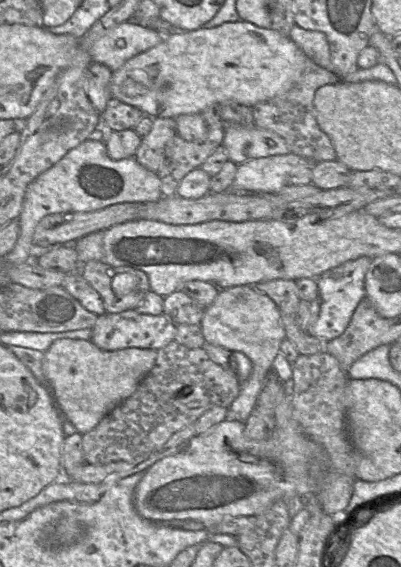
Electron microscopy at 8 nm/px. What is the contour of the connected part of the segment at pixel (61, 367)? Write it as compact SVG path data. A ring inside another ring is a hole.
M60 339L54 341L44 352L43 372L48 381L48 391L61 417L71 422L77 433L83 435L95 428L106 415L137 390L142 379L153 368L157 355L158 350L154 349L125 348L105 351L91 340Z

